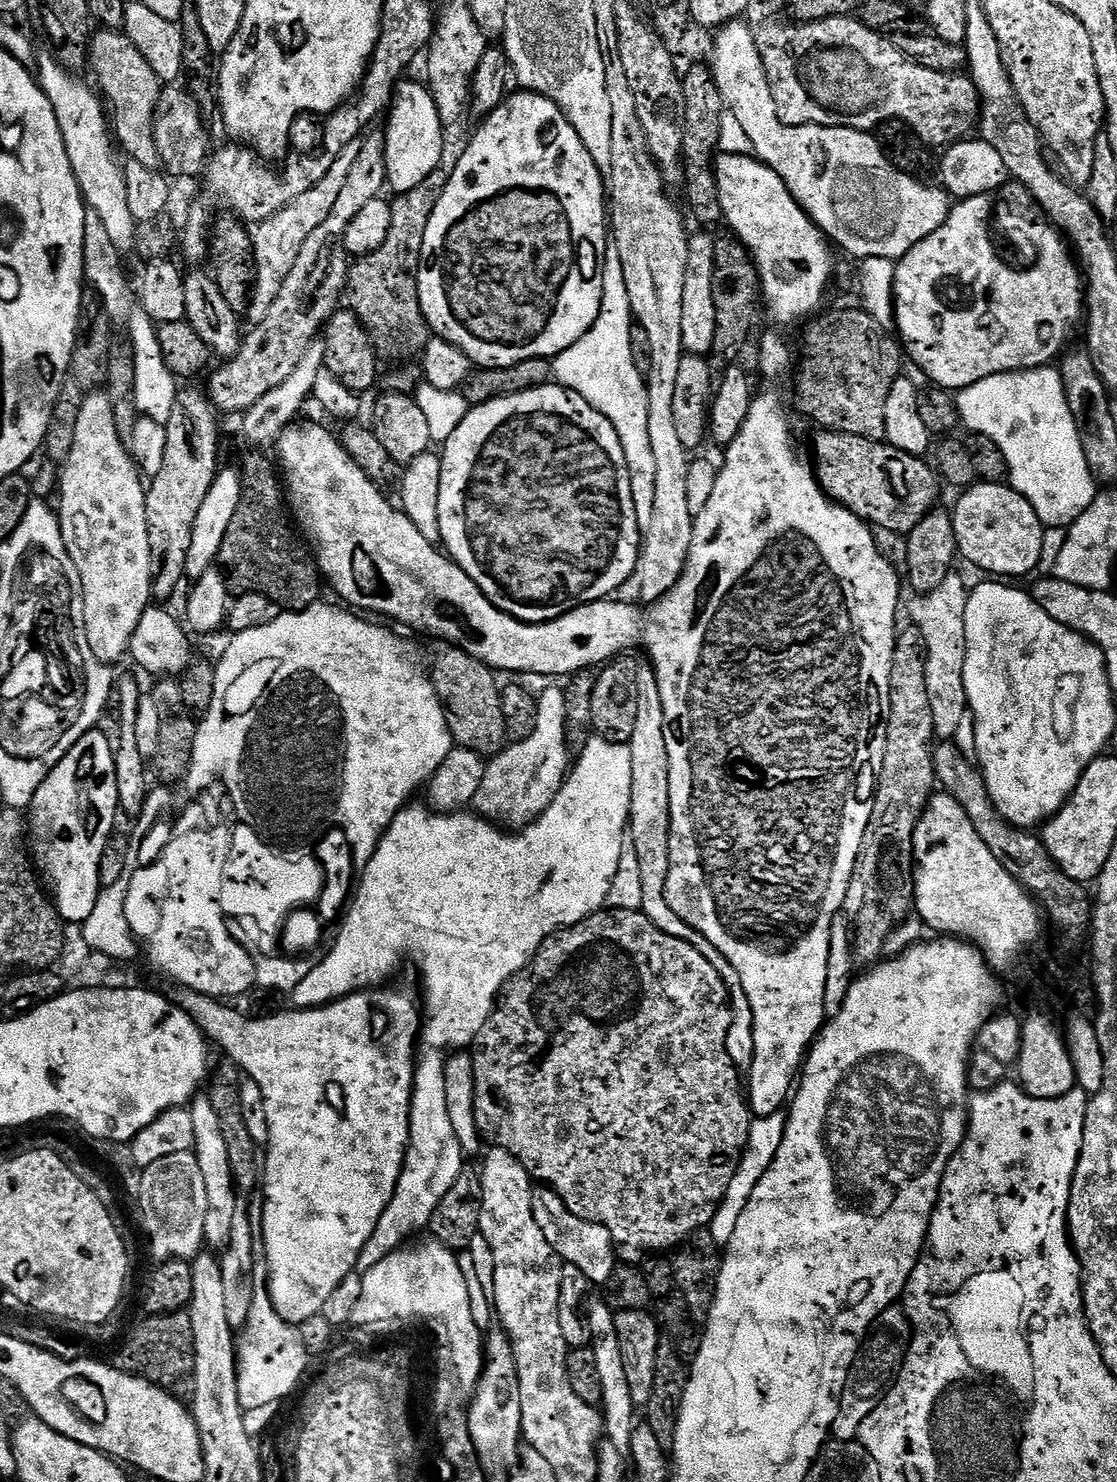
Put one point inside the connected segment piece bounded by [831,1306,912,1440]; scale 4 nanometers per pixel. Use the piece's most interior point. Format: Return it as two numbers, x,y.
877,1363

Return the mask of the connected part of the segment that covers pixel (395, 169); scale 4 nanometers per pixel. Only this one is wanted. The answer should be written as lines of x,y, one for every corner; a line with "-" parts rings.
401,82
396,86
396,95
392,98
387,113
388,132
383,133
386,170
389,189
399,194
414,190
422,178
426,178
436,168
441,167
444,156
444,132
446,126
440,121
436,97
423,83
408,84

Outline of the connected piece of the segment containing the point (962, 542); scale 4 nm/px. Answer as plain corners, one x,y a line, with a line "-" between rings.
977,482
972,485
971,488
961,491
959,493
960,501
956,504
956,509
951,509
951,518
953,522
953,530
956,535
956,547
958,549
959,555
969,560
970,563
973,564
976,568
981,568
984,572
993,572
993,577
996,578
1012,578
1008,576
1024,576
1027,574
1031,568
1034,568
1034,536
1032,540
1032,536
1028,532
1024,532
1024,512
1026,516
1026,505
1024,502
1024,496
1022,494
1018,494
1015,488
1009,486
1007,483
1001,482
999,484
990,484
987,482

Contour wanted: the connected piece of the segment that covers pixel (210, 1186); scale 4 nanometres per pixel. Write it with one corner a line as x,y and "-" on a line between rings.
200,1094
191,1101
189,1112
193,1121
195,1146
193,1152
198,1158
202,1178
206,1189
206,1230
205,1243
214,1250
223,1249
231,1236
232,1221
238,1202
238,1190
235,1186
230,1160
227,1157
226,1142
223,1141
222,1130
219,1129
218,1114
208,1101
207,1095

